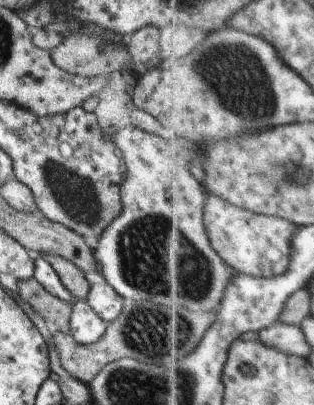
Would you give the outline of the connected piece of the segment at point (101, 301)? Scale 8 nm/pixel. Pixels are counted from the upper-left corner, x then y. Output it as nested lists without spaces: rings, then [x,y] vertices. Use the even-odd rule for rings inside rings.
[[[106,282],[90,287],[85,300],[105,322],[115,320],[126,302]]]

